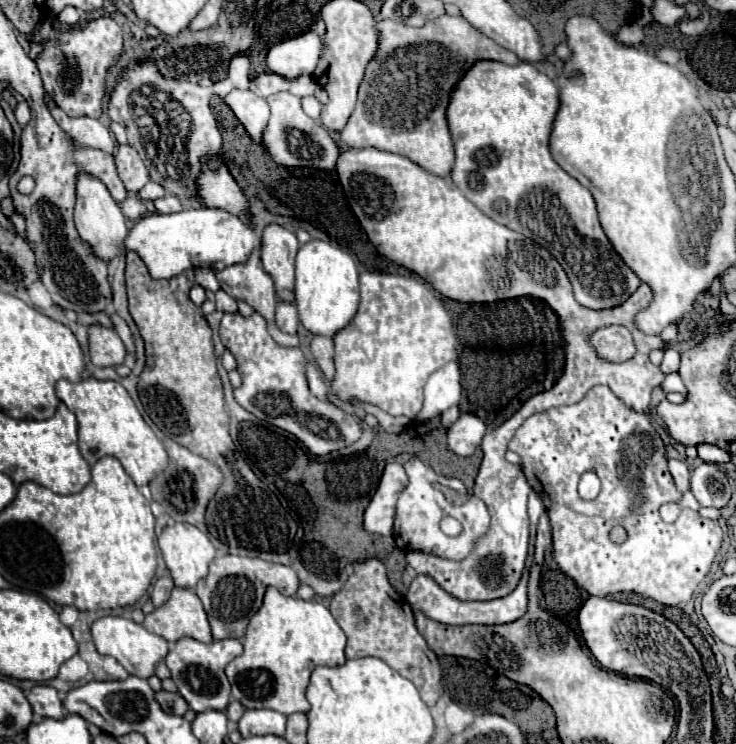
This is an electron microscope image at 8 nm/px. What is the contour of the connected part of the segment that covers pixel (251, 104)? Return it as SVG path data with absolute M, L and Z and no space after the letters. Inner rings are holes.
M233 89L227 97L225 103L231 107L235 117L243 123L245 131L251 135L255 143L263 145L263 133L269 121L269 105L263 97L257 97L253 91L245 89Z

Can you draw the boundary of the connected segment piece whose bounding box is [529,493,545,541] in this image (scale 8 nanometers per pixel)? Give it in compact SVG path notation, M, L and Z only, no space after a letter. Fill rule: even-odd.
M531 493L529 495L529 519L531 519L531 541L535 539L535 527L537 527L537 519L541 517L541 511L545 511L545 507L543 507L543 503L541 503L541 499L535 495L535 493Z

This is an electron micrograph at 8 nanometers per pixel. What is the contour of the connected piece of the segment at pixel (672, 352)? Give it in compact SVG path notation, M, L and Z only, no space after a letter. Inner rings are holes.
M667 347L667 349L665 349L665 359L663 359L663 363L661 363L663 373L667 375L667 373L677 371L677 369L679 369L679 363L681 363L681 353L679 353L675 347Z

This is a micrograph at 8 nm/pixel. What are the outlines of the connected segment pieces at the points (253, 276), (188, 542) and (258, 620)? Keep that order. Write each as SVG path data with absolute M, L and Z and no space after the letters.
M257 249L251 253L251 257L249 257L247 263L231 265L231 267L225 267L225 269L217 271L217 279L219 279L219 283L221 283L221 289L223 289L227 295L231 295L231 297L237 299L237 301L245 301L247 305L253 307L253 311L257 311L257 313L267 321L267 329L269 329L271 337L273 337L279 345L283 345L283 347L299 347L297 335L287 335L287 333L279 331L277 325L275 325L275 317L273 317L273 311L275 311L275 289L273 289L271 277L265 273L265 269L263 269L263 265L261 265L261 255L259 255Z
M189 523L165 527L159 535L159 549L175 587L185 589L193 589L207 575L207 567L215 559L215 547L209 537Z
M269 587L261 609L249 621L243 655L235 657L225 673L231 681L231 695L245 709L273 709L283 715L307 713L305 689L315 667L339 667L345 663L345 633L321 601L285 597Z

